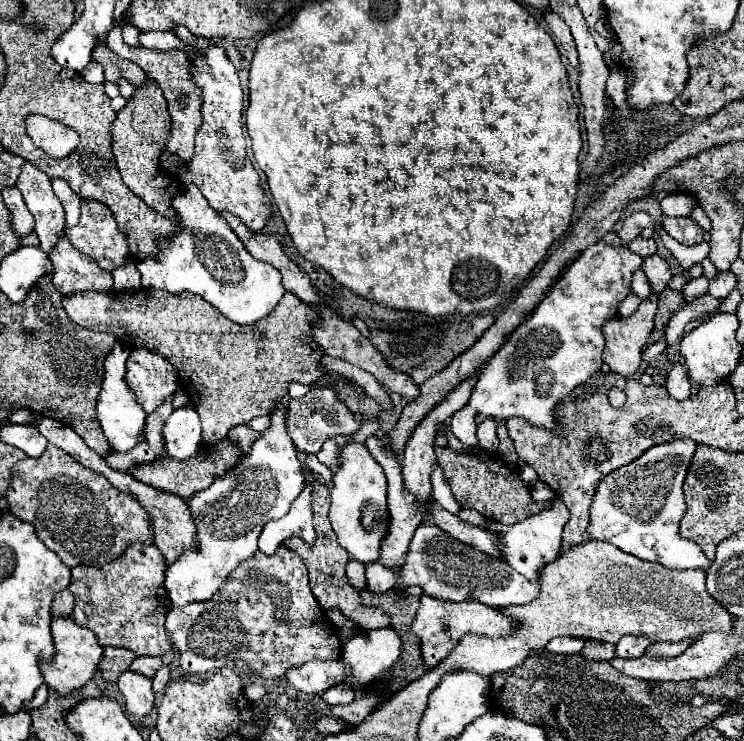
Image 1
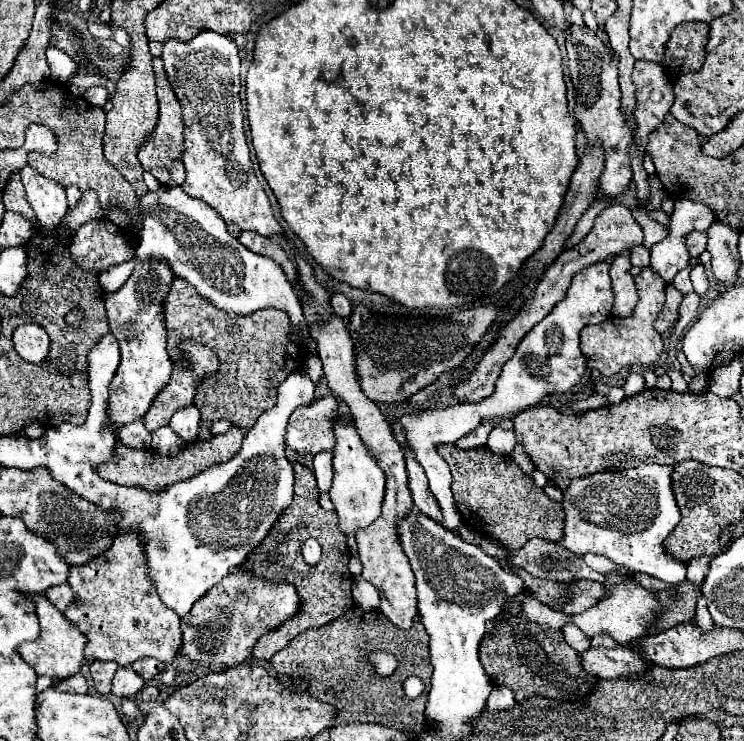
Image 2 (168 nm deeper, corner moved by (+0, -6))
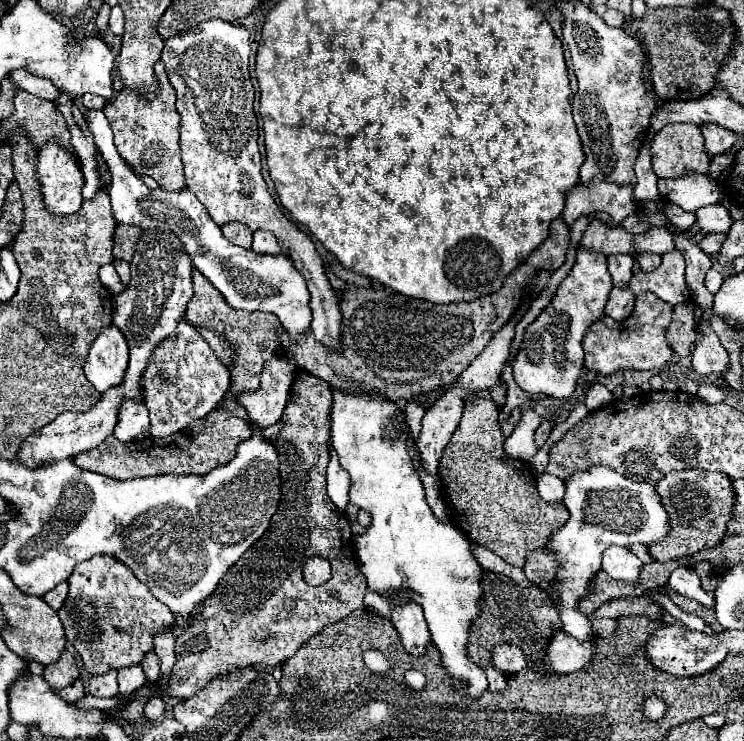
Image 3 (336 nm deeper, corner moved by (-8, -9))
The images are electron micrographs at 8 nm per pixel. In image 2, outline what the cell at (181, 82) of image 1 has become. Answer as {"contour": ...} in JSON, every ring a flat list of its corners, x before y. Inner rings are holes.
{"contour":[[154,58,154,74,156,74,156,92,158,92,158,104,160,104,160,118,156,124,156,130,152,130,152,134,148,136,148,140,142,144,140,152,138,152,138,160,144,166,144,170,148,170,150,174,154,174,164,186,180,186,184,182,184,164,180,160,182,152,184,152,184,118,182,118,182,108,180,108,180,100,176,100,176,94,172,92,170,84,168,84,168,76,164,72,162,60]]}

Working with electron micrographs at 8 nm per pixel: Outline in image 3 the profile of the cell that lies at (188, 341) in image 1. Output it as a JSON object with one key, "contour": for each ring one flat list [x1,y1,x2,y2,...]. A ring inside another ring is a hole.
{"contour":[[194,271,194,295,188,301,188,309,186,309,186,321,194,323,194,325,202,325,202,327,210,327,214,331,220,331,236,349,236,363,230,369,232,373,232,383,230,389,222,401,222,407,226,407,230,413,234,413,240,419,248,421,248,415,244,413,244,407,240,407,234,397,242,391,256,391,258,383,260,383,260,373,262,373,262,365,272,359,272,357,282,357,284,349,278,345,276,341,276,329,280,329,280,321,276,315,272,313,248,313,248,311,240,311,240,309,232,309,224,297,220,295,220,291,216,291,216,287,212,287,208,283,208,279,204,279,204,275,200,275,200,271]]}

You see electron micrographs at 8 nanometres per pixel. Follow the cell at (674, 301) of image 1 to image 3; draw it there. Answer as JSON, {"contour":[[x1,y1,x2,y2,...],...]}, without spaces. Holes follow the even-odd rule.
{"contour":[[682,303,674,309,672,323,666,329,666,339,672,351,680,357,690,353,690,347,696,341,696,325,694,325,694,303]]}

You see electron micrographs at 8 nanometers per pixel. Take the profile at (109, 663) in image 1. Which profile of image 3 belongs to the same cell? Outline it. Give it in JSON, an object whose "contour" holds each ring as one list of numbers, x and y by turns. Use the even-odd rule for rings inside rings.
{"contour":[[108,671,106,675,94,675,88,681,88,693,96,697,114,697,118,695,118,683,116,683,116,671]]}

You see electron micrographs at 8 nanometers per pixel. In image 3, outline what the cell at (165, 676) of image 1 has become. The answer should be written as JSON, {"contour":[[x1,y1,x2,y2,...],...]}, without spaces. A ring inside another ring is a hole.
{"contour":[[154,697,154,699,150,699,148,703,146,703,146,707,144,707,144,719,148,721,148,723,156,723,156,721,160,721,162,717,164,717,164,701,160,699,160,697]]}

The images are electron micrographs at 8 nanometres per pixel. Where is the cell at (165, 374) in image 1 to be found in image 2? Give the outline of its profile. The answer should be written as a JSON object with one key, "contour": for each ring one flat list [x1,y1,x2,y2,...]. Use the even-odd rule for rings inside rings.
{"contour":[[140,264,132,272,132,276,124,282,122,288,118,288,112,294,106,294,104,306,108,314,110,332,120,342,120,352,122,352,122,362,114,378,122,378,122,374,134,376,128,390,120,396,112,394,112,384,110,384,108,414,112,416,116,426,142,420,148,408,152,406,152,400,160,394,160,390,164,390,172,374,172,362,166,354,166,328,162,318,162,302,164,302,164,296,168,294,172,280,174,280,174,274,166,264]]}

